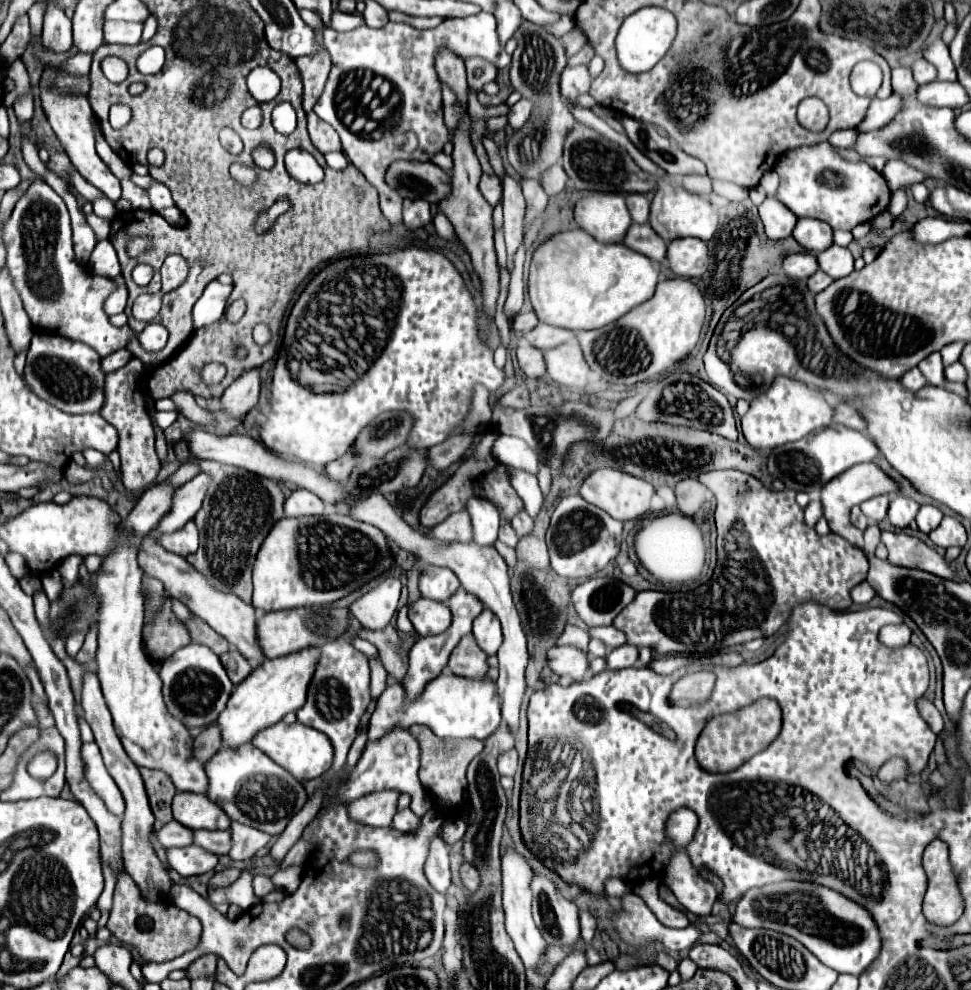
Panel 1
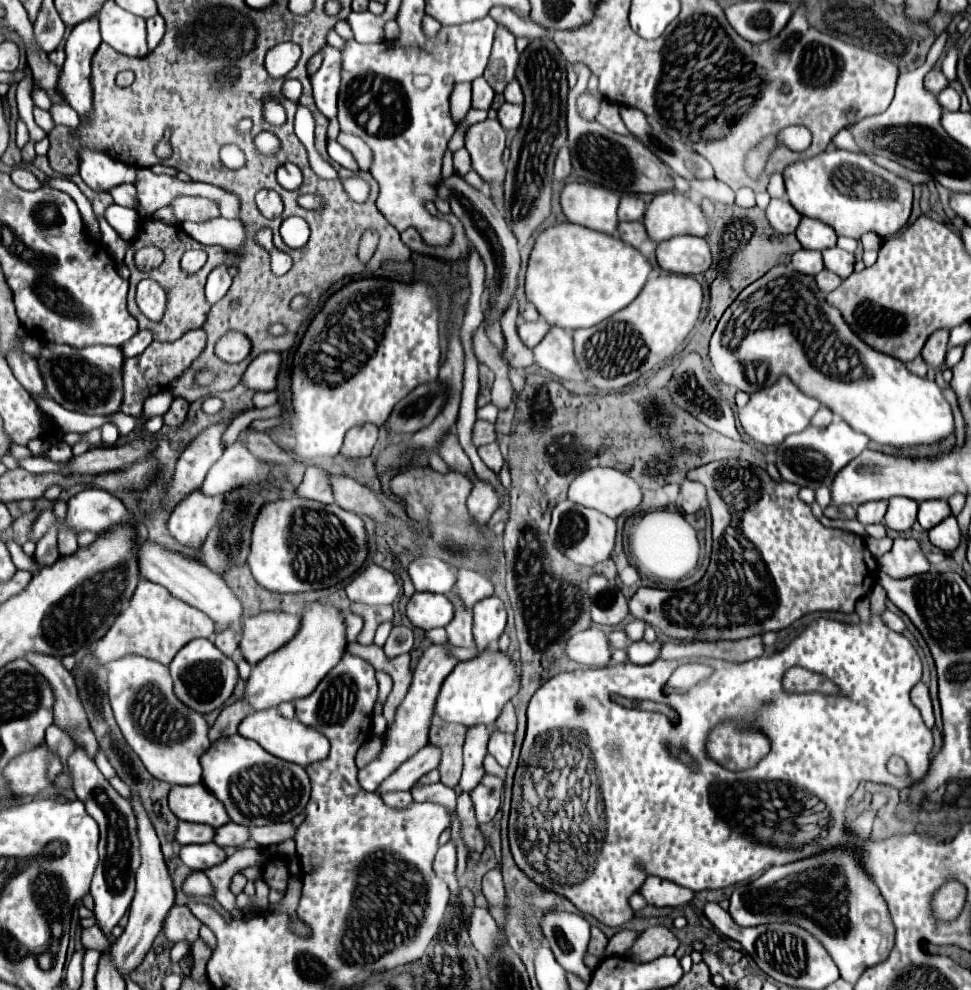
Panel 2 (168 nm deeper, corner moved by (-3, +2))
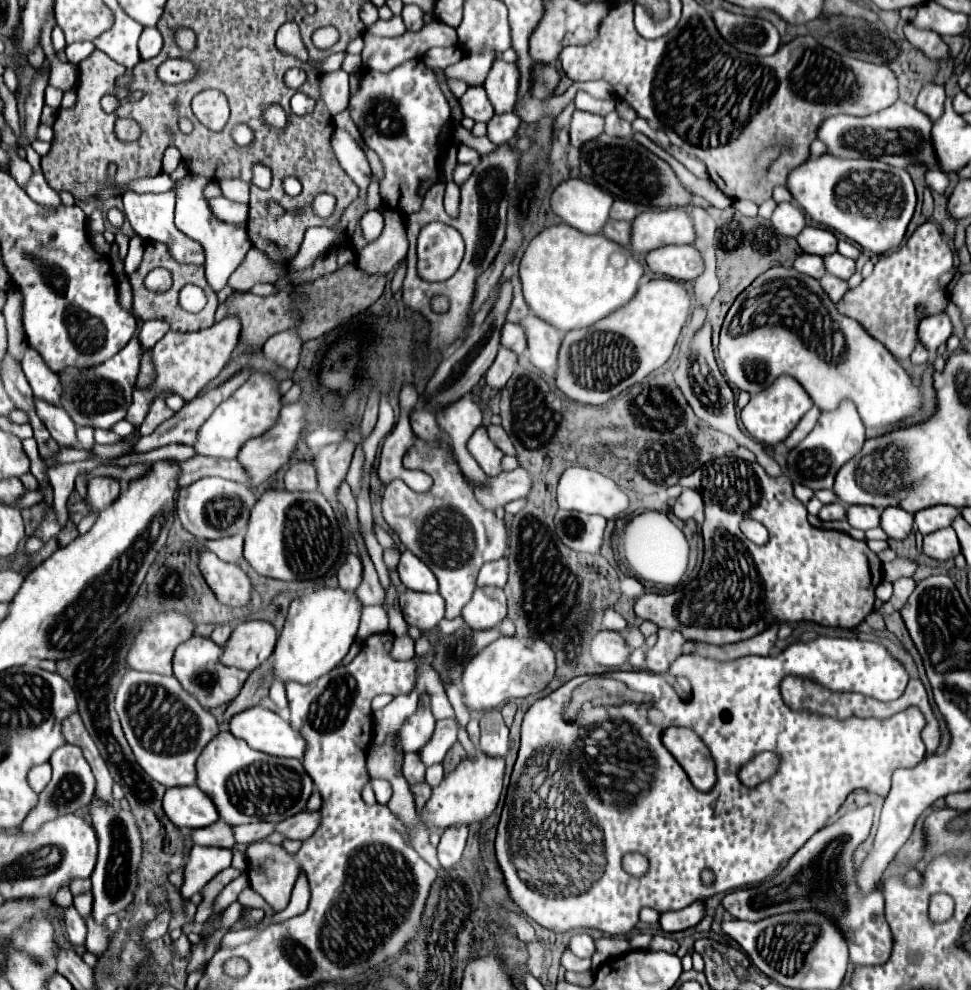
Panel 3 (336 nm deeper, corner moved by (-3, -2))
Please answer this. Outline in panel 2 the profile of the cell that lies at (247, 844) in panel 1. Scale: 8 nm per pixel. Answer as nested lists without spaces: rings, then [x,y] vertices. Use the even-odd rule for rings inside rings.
[[[292,822],[286,824],[268,824],[262,828],[250,828],[252,830],[252,842],[256,842],[262,848],[268,848],[272,844],[280,844],[296,834],[296,828]]]

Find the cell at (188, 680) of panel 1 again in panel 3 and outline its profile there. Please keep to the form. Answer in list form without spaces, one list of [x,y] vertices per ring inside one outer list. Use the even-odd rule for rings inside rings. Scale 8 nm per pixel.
[[[192,636],[190,640],[182,642],[174,654],[174,676],[178,678],[182,688],[188,694],[192,694],[200,702],[200,706],[206,710],[232,702],[250,676],[250,672],[246,670],[224,666],[220,662],[220,656],[222,656],[222,648],[214,644],[210,638],[202,638],[202,636]]]

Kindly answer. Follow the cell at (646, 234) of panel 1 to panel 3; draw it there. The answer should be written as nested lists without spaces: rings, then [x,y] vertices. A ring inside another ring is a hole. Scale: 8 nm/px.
[[[610,220],[606,224],[606,230],[602,230],[602,234],[610,240],[614,240],[620,246],[628,246],[630,244],[630,236],[632,236],[632,224],[630,222],[618,222],[618,220]]]

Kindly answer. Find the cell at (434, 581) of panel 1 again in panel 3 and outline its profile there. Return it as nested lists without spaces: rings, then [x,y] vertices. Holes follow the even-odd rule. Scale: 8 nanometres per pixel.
[[[404,550],[398,564],[402,584],[414,592],[438,592],[438,580],[434,572],[410,550]]]

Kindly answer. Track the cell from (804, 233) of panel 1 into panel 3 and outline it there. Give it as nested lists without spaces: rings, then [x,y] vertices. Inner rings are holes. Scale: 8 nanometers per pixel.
[[[806,226],[798,234],[798,244],[800,244],[802,252],[806,252],[806,254],[826,256],[826,254],[836,250],[838,240],[830,230],[824,230],[824,228],[818,228],[818,226]]]

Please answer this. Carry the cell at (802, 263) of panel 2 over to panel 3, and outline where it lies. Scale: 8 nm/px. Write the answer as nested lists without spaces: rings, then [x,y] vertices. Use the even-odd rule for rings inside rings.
[[[800,254],[794,262],[794,268],[806,276],[812,276],[812,278],[822,278],[826,274],[824,270],[824,264],[822,264],[822,256],[814,256],[814,254]]]

